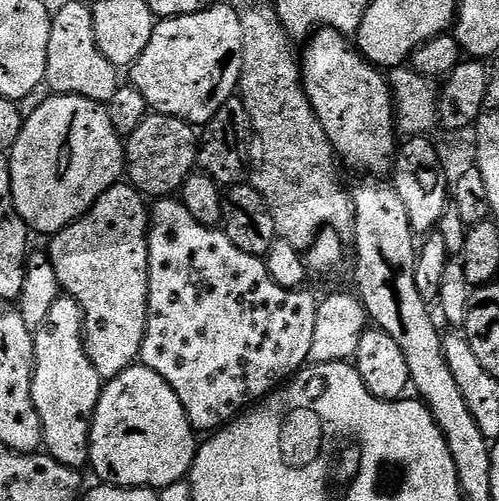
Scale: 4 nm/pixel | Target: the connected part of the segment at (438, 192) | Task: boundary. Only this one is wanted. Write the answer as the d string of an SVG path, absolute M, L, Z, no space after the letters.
M429 135L412 136L401 141L392 169L392 186L408 210L408 222L415 234L430 234L439 227L446 208L451 203L452 192L439 167L439 149Z

